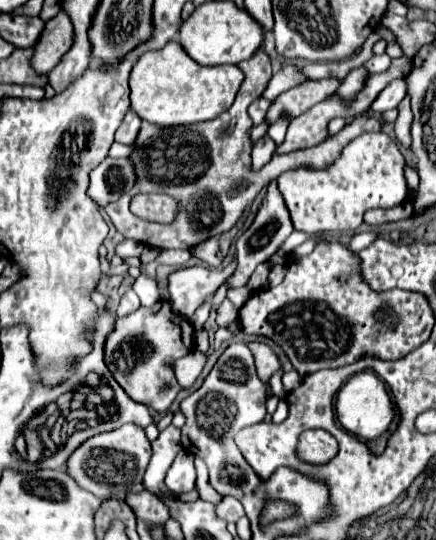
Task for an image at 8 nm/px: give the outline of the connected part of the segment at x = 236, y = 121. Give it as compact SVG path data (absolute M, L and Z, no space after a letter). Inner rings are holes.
M259 50L253 54L253 58L249 58L247 62L241 62L239 68L245 72L245 80L241 84L241 90L233 106L221 116L209 122L199 122L189 126L167 126L167 128L143 120L137 140L133 144L133 154L131 154L131 162L135 164L135 176L137 176L135 186L127 194L123 194L119 202L105 208L111 222L125 238L133 238L145 246L153 246L159 250L165 250L165 248L189 250L191 246L203 242L203 238L217 236L233 228L239 216L243 214L245 206L253 202L259 190L267 186L271 180L277 180L283 172L297 170L301 166L311 170L325 170L341 156L341 150L345 148L345 144L355 138L353 132L363 134L363 132L381 130L381 124L377 118L359 115L335 138L321 142L313 148L281 154L279 160L271 160L267 166L263 166L259 174L251 174L253 144L250 131L253 122L247 114L247 106L253 100L257 100L267 88L267 82L271 80L271 62L269 62L269 56L263 50ZM145 192L165 192L179 198L181 200L179 218L173 224L157 224L157 222L147 222L135 216L129 210L129 202L133 196L145 194Z

